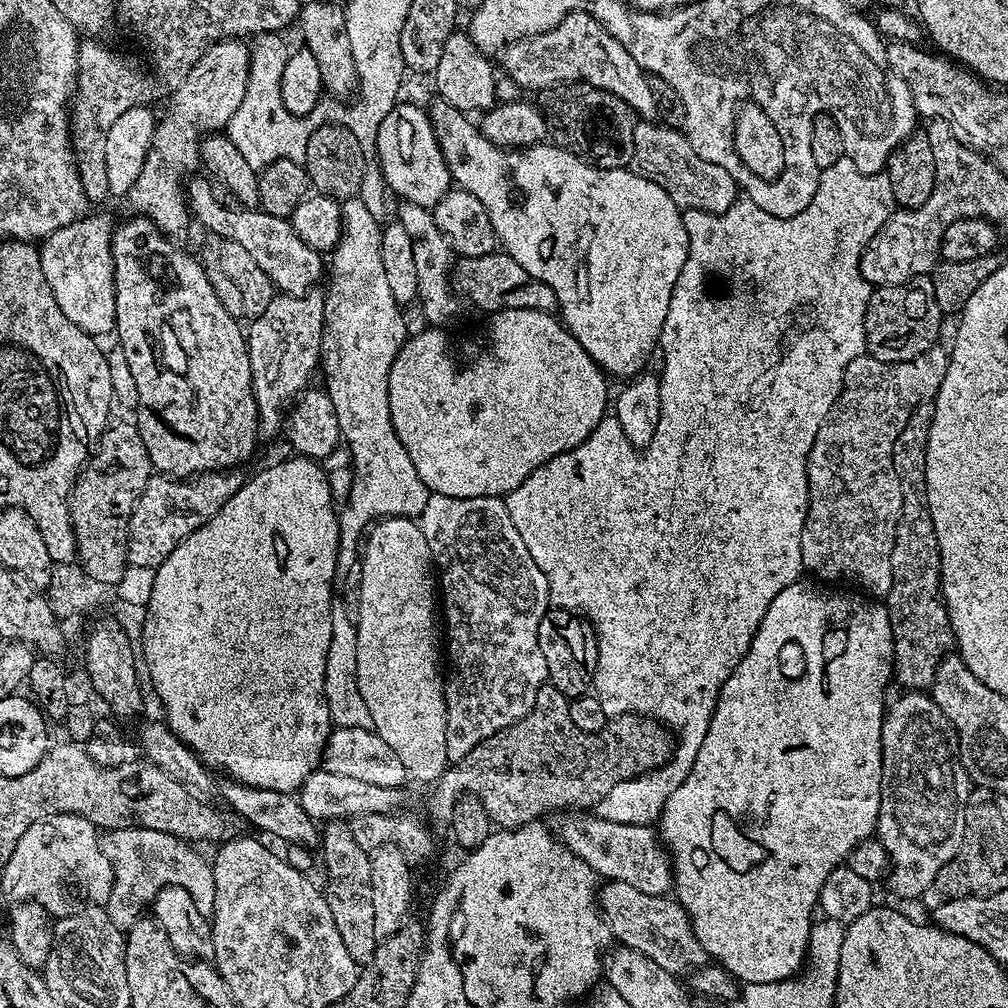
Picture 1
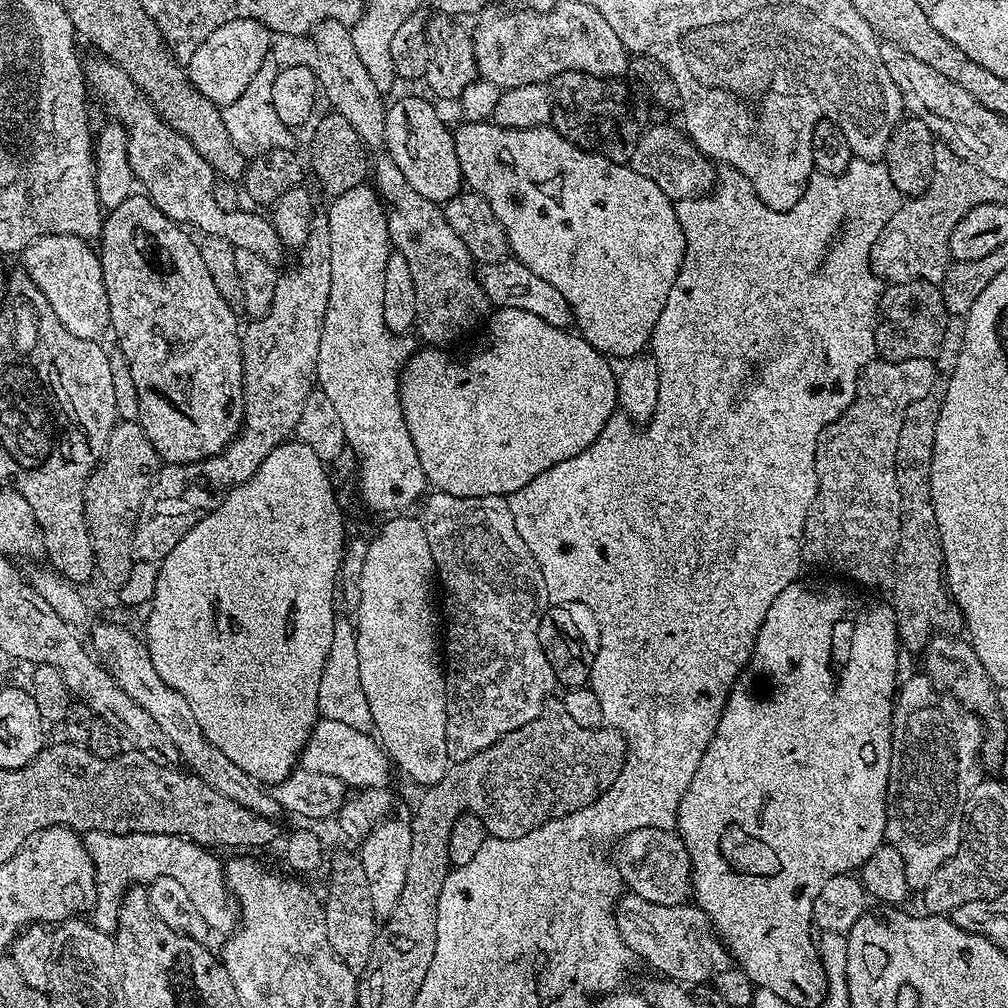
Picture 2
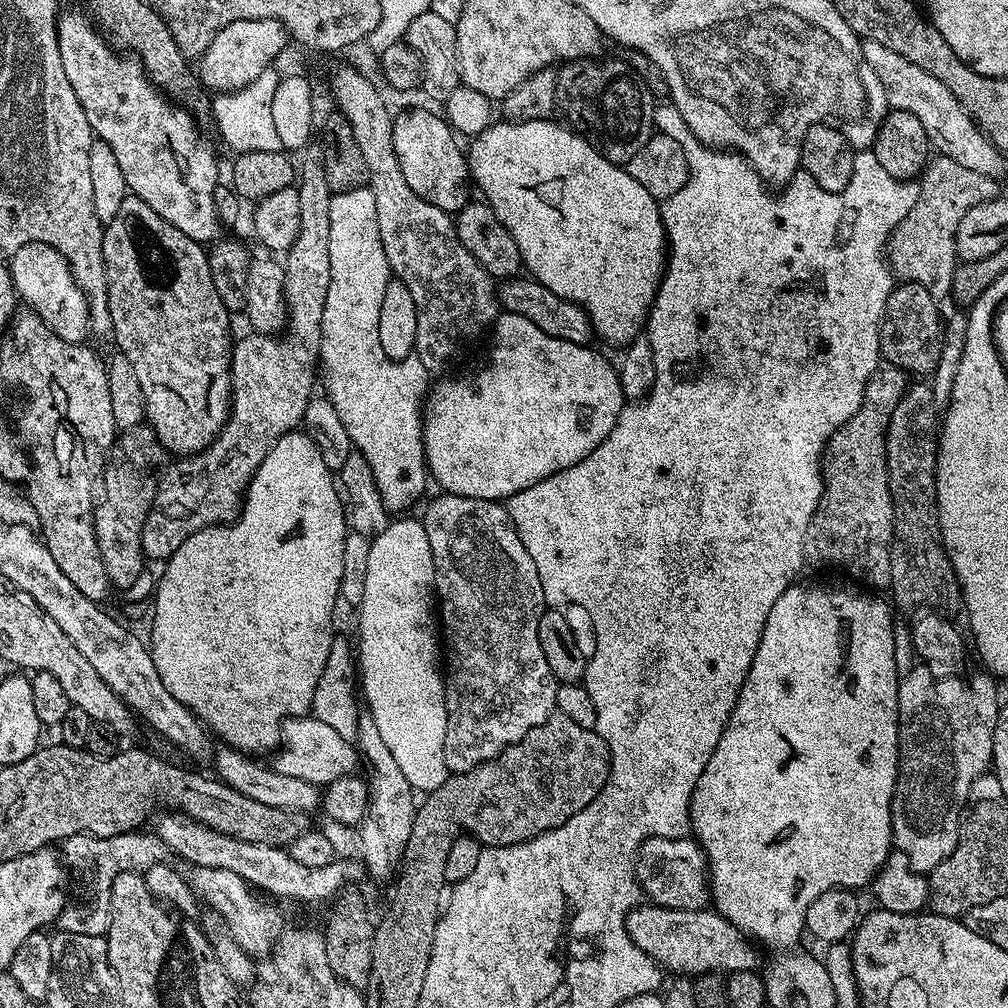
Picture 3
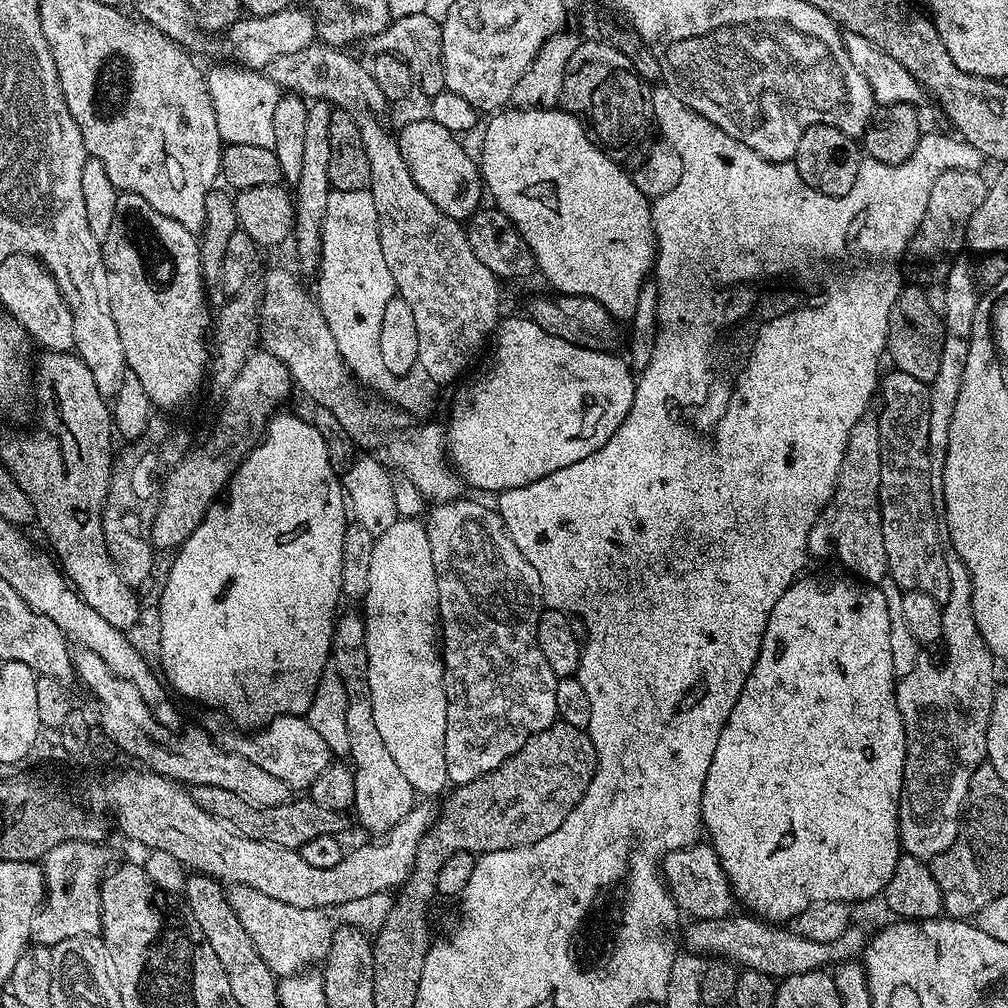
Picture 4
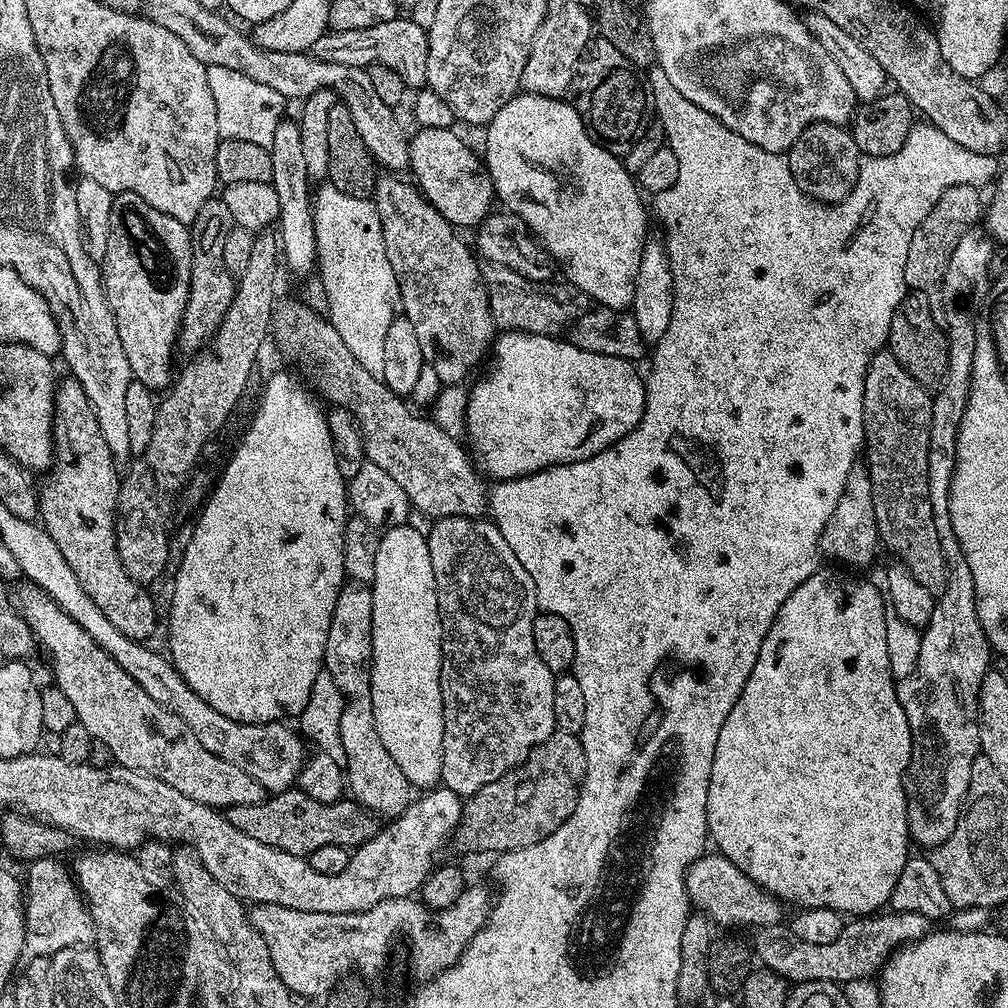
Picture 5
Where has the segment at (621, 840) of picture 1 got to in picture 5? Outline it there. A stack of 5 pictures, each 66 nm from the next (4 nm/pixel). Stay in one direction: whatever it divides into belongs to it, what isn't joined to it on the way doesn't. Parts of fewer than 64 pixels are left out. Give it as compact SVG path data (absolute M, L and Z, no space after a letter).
M712 850L702 855L688 866L684 875L686 890L691 907L699 915L707 916L713 925L721 924L724 930L740 930L749 924L752 930L758 928L775 928L781 923L785 905L777 896L771 896L765 888L760 888L734 862Z

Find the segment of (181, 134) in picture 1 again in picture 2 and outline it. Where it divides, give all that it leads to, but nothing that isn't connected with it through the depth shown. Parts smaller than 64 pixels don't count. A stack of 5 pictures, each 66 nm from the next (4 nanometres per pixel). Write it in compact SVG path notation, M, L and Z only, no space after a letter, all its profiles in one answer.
M235 20L228 22L226 26L220 26L194 50L194 58L186 61L188 80L198 91L216 107L223 110L228 108L254 82L254 74L260 72L260 68L269 59L268 51L272 48L273 33L269 32L265 24L259 24L256 20Z

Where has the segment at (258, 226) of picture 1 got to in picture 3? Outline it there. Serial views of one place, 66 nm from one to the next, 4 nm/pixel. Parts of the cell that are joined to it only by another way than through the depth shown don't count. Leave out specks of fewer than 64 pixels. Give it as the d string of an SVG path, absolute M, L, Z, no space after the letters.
M61 11L56 33L62 68L86 110L86 122L114 150L129 193L142 198L154 214L166 218L186 238L202 245L221 239L222 225L214 210L216 156L196 125L197 117L161 92L144 75L135 56L113 47L87 11Z

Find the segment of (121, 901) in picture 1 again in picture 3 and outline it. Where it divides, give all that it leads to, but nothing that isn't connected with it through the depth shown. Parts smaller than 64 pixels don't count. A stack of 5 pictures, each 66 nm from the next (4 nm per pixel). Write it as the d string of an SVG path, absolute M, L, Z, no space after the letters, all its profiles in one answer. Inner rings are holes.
M144 830L127 832L121 836L92 836L89 832L74 834L66 838L59 845L58 851L63 863L69 869L80 872L80 880L84 883L84 904L69 903L60 911L58 919L59 931L69 932L70 934L90 934L91 936L107 937L110 918L112 917L112 883L118 874L123 872L145 873L150 866L165 863L169 859L170 849L159 840L155 834L144 833ZM192 866L187 869L186 879L201 901L209 909L217 912L226 922L230 934L254 958L264 958L271 953L275 943L283 935L286 925L278 909L267 899L259 900L251 884L247 884L231 870L214 870L210 866Z

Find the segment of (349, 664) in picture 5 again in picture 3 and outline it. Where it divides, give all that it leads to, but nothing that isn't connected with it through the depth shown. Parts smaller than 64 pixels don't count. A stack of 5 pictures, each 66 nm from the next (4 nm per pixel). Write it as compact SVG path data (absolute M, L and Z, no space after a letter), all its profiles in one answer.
M367 710L361 711L358 718L358 730L354 743L363 763L372 767L372 773L366 776L368 802L364 809L364 818L358 825L358 831L360 831L358 856L367 875L369 872L376 880L391 881L400 859L404 857L404 847L410 838L410 830L414 826L418 800L410 782L406 782L406 774L402 774L394 754L390 754L382 734L378 734L378 726L374 722L372 713Z

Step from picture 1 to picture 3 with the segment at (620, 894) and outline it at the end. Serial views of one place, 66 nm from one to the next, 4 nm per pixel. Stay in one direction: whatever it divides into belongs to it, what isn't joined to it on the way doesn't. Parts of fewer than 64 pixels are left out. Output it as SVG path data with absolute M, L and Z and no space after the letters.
M651 902L641 903L632 909L626 918L626 930L630 938L640 947L651 960L655 960L661 969L668 968L672 974L683 974L688 978L704 975L706 972L727 974L738 970L753 970L757 967L760 956L757 945L742 930L735 926L722 915L721 912L699 908L698 910L674 910L673 908L661 908Z

